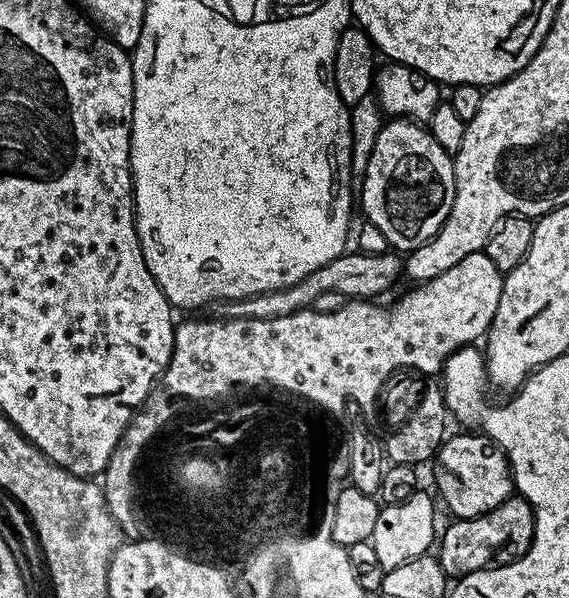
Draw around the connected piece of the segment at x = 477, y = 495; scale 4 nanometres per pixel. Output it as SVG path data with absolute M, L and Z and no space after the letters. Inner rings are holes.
M481 433L462 434L466 435L451 434L447 438L433 460L432 468L434 467L434 483L438 486L437 498L439 500L442 498L446 502L446 507L454 519L471 519L496 509L496 505L511 498L514 491L514 477L510 473L510 463L506 459L506 454L489 437Z

